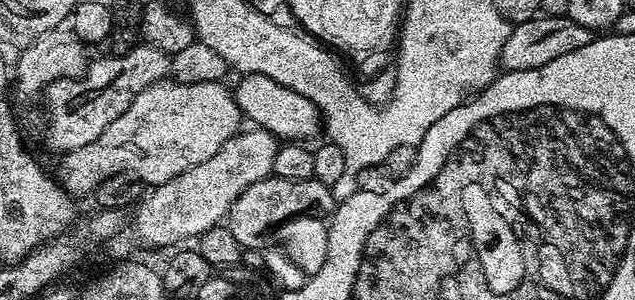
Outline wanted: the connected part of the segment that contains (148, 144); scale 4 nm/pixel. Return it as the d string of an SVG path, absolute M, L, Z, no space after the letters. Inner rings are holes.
M162 81L153 83L91 145L83 145L74 151L66 151L60 156L61 177L59 183L70 196L77 195L92 196L96 192L97 186L107 177L118 175L119 173L132 173L145 185L156 185L166 183L179 173L187 173L195 165L207 161L207 157L215 157L219 149L234 135L238 134L243 123L243 116L239 105L233 100L233 92L224 82L215 83L179 83L176 81Z

